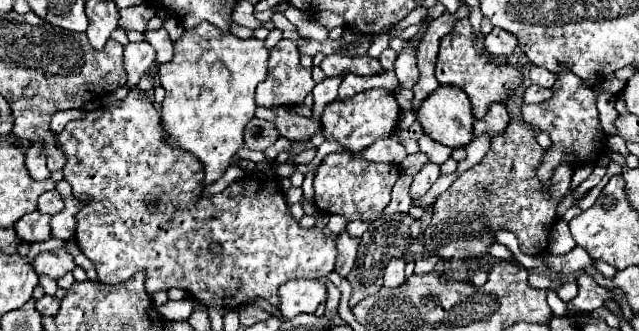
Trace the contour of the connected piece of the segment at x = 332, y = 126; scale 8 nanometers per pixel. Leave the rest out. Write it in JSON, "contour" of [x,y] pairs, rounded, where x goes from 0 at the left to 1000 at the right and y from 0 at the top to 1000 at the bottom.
{"contour":[[[579,269],[541,305],[526,305],[510,317],[501,366],[504,366],[504,402],[510,426],[526,426],[548,462],[563,462],[585,426],[604,420],[610,396],[623,378],[623,353],[626,353],[626,323],[620,311],[617,281],[604,269]]]}

